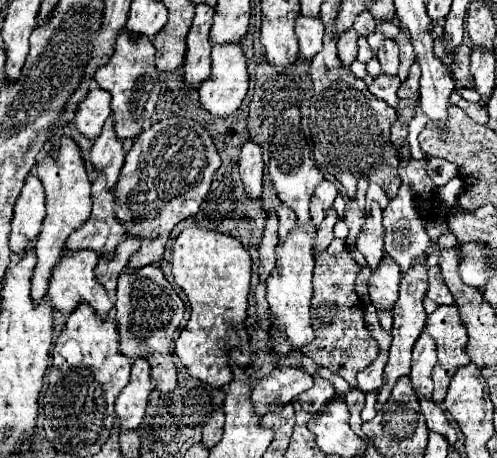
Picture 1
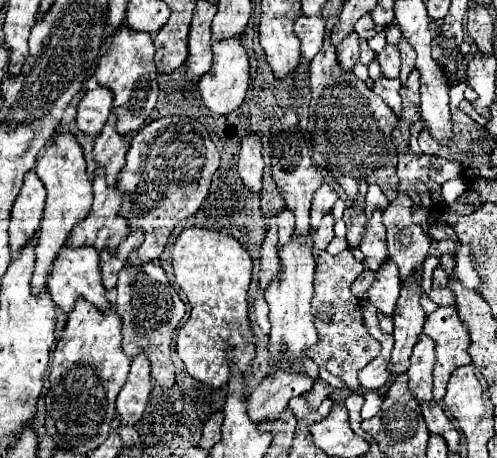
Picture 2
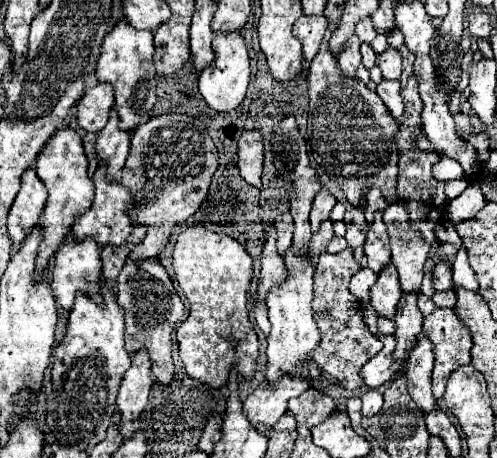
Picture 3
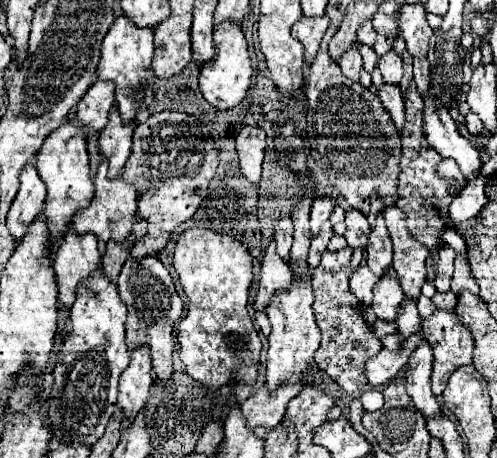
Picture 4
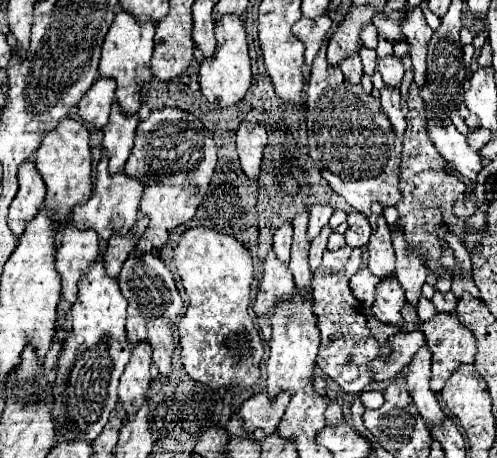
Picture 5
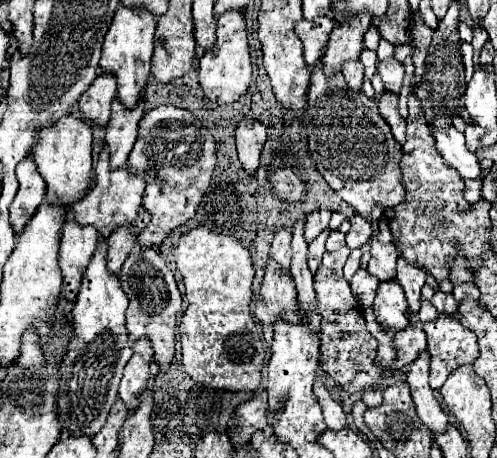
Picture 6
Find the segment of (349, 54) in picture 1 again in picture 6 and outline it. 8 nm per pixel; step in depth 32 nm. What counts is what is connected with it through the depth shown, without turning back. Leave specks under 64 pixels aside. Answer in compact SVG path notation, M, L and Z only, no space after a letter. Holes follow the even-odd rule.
M350 60L350 62L344 62L344 68L342 68L342 74L348 82L348 86L352 90L360 90L362 88L362 78L364 78L364 66L360 60Z

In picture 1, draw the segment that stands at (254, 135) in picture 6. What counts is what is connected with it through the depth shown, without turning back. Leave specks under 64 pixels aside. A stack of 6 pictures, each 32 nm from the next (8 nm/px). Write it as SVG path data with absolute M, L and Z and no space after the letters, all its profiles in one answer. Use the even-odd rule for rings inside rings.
M248 140L242 146L240 152L240 178L244 182L244 192L248 194L248 198L260 198L262 194L262 172L264 172L264 162L262 162L262 154L260 154L260 146L252 140Z

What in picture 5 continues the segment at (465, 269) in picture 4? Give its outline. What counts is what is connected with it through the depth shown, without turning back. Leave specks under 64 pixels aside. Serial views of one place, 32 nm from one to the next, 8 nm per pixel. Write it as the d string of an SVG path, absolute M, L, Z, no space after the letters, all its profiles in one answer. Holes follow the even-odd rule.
M454 276L454 280L452 280L452 292L460 298L464 292L470 292L472 296L478 296L478 288L476 288L476 284L474 284L474 280L472 278L466 278L466 276Z

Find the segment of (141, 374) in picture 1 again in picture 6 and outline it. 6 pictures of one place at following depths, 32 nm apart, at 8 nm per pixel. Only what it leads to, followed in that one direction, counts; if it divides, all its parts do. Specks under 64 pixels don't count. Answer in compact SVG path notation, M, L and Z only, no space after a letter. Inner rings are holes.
M140 338L134 342L134 354L124 368L124 376L118 388L118 398L124 402L126 410L132 414L140 406L140 394L148 384L150 362L152 362L152 346L148 338Z

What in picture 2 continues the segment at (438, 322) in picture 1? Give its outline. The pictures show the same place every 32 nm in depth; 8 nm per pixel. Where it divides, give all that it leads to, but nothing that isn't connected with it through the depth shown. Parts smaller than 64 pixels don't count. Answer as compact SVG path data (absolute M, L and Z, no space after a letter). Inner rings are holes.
M440 306L430 316L426 316L424 334L428 334L436 342L434 402L440 402L446 394L446 384L452 372L472 362L466 352L470 336L458 318L456 306Z

